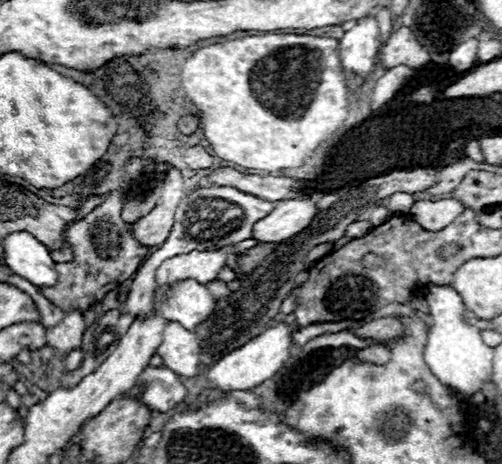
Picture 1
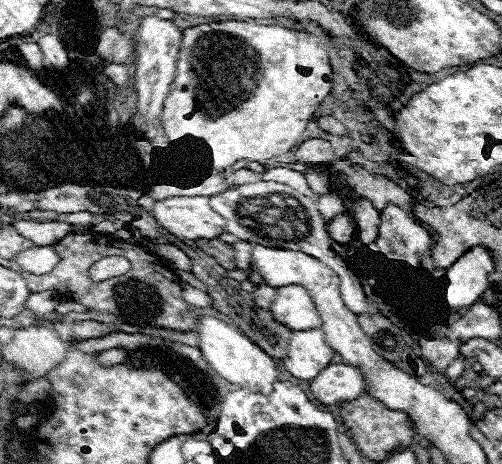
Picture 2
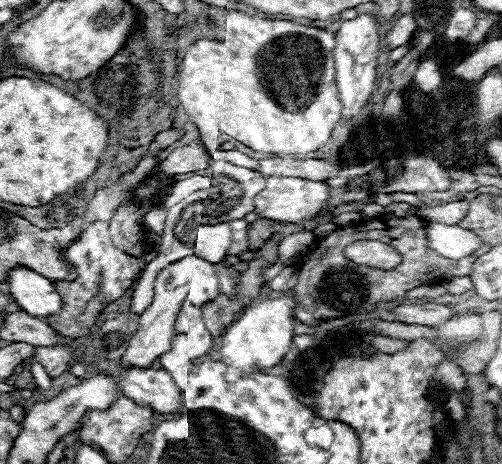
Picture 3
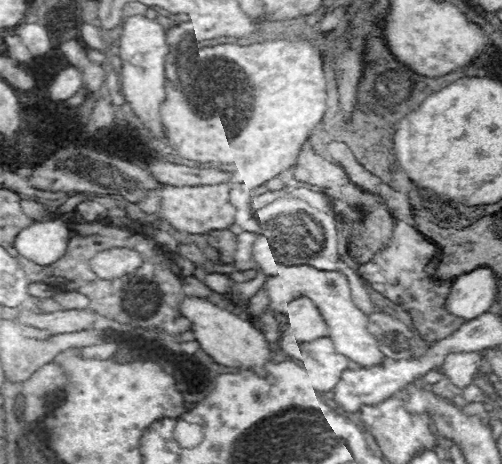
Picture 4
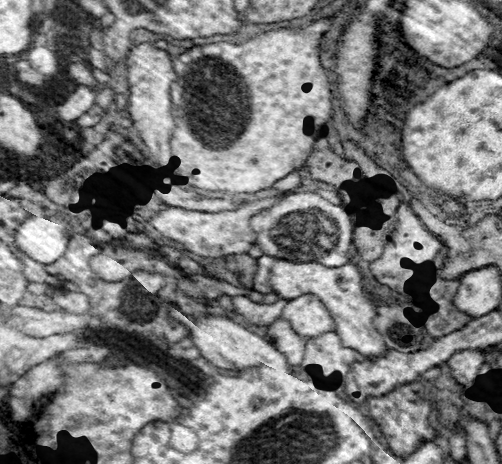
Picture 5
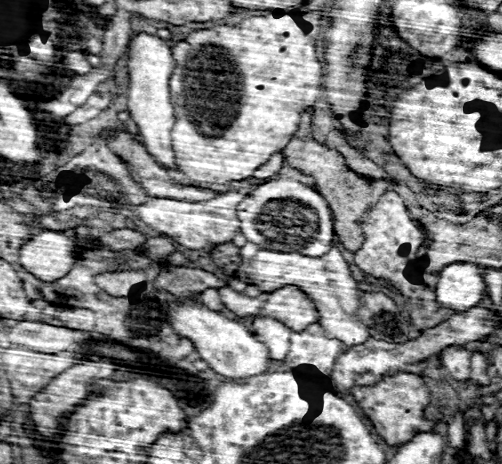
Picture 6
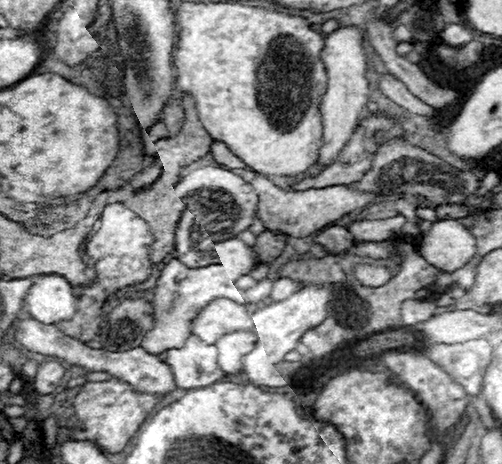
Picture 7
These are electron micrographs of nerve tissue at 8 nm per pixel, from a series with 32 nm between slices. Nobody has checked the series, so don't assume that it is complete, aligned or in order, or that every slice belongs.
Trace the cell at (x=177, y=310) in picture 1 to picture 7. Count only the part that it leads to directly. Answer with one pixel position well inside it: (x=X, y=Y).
(x=222, y=316)

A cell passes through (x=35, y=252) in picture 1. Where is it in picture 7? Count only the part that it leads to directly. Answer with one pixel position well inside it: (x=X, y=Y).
(x=50, y=299)

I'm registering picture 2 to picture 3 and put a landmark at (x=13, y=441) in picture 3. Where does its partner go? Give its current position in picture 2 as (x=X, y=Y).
(x=482, y=445)

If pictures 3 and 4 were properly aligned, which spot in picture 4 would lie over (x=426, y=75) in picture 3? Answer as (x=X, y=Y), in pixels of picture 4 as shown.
(x=68, y=84)

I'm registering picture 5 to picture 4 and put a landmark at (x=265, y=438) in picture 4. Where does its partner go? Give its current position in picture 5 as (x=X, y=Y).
(x=266, y=441)

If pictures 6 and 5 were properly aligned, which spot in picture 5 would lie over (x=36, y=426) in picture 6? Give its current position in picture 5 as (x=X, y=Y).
(x=14, y=413)

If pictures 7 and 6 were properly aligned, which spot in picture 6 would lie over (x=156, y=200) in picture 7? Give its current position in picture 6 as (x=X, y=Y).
(x=351, y=189)

